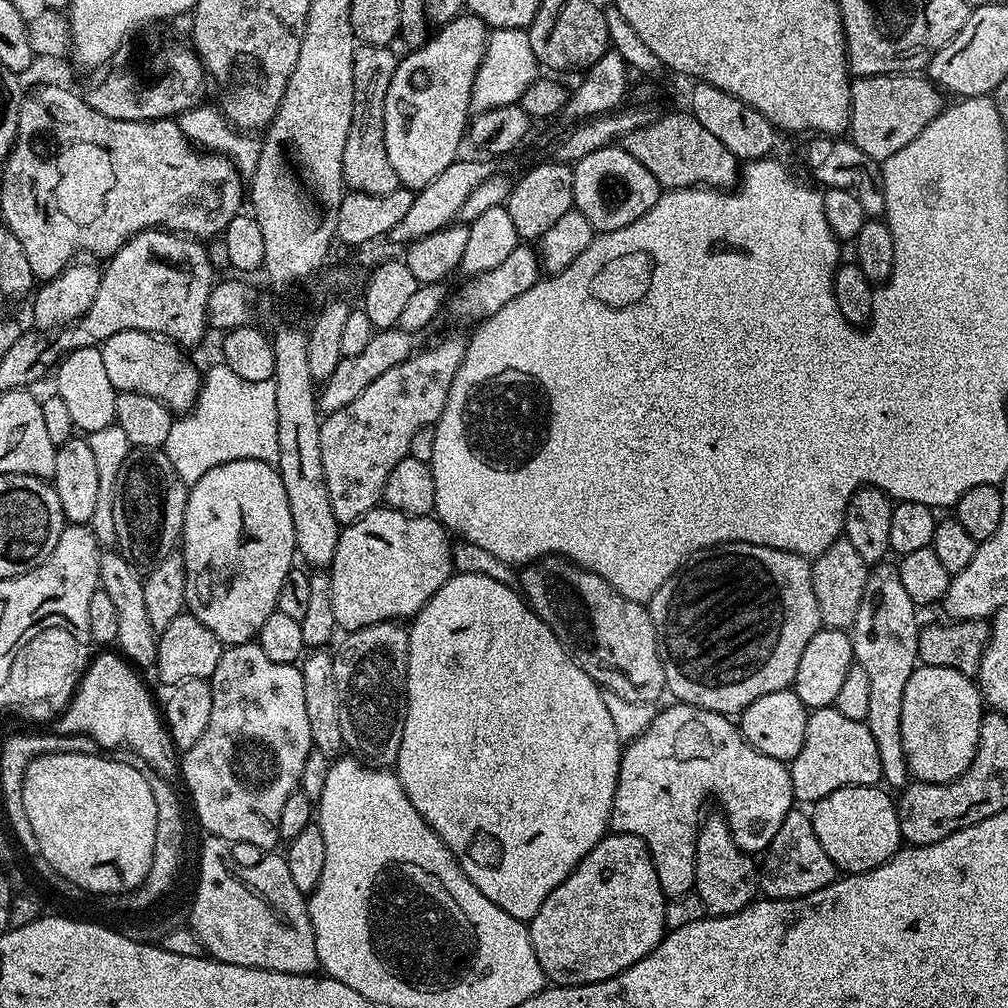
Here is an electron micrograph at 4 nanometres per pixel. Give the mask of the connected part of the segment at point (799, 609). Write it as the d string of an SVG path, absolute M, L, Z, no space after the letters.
M719 544L717 548L704 549L703 552L681 565L680 569L656 591L650 601L652 621L656 627L656 641L664 663L667 691L673 692L676 695L673 697L681 704L693 704L699 708L725 714L739 714L750 706L750 702L754 702L766 694L785 691L796 679L802 650L806 650L810 638L814 638L814 634L819 632L822 627L818 600L815 598L814 589L811 586L811 568L812 565L807 556L799 556L793 552L774 550L770 546L758 546L757 544Z

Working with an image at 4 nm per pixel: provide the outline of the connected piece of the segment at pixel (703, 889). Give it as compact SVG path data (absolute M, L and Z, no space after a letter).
M715 814L703 821L696 831L695 895L704 904L705 913L713 916L732 916L741 912L758 896L758 864L749 853L734 842L732 827L723 815Z

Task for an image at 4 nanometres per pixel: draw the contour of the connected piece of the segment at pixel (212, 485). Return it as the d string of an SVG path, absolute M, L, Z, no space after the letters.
M256 460L230 461L206 471L206 474L203 474L202 478L199 478L196 484L191 485L188 490L182 533L182 555L186 570L184 603L187 611L191 612L194 618L198 618L198 622L202 622L202 626L206 626L206 630L213 632L226 646L255 641L262 630L262 622L266 622L266 618L270 618L270 614L276 611L278 590L282 590L282 582L286 582L286 574L294 567L294 561L298 556L294 518L290 518L290 502L286 502L286 486L282 486L279 471L271 463Z

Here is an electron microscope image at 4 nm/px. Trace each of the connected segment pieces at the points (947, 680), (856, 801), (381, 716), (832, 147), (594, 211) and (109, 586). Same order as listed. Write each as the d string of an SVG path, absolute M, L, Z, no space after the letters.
M918 666L906 682L906 694L902 694L902 746L908 759L908 771L917 781L926 784L948 784L957 780L970 765L978 746L980 723L986 705L977 681L953 668Z
M867 784L839 788L826 794L826 798L816 801L811 809L814 834L818 834L822 850L830 854L830 862L834 862L841 873L855 874L874 870L894 853L901 851L896 800L887 794L883 787Z
M387 620L359 628L343 638L344 645L334 652L333 668L344 748L369 768L391 769L402 746L408 687L408 628Z
M820 134L809 140L812 141L809 142L804 156L808 159L809 170L812 171L811 179L824 188L837 188L854 194L854 198L862 202L865 217L883 217L884 207L889 207L890 202L884 196L884 173L881 165L866 154L862 154L862 150L858 150L858 146L853 144L851 139Z
M609 146L586 154L586 158L576 161L572 177L574 208L586 216L597 233L630 226L630 222L642 218L642 214L646 214L646 210L650 210L650 206L654 206L662 194L654 174L650 174L650 170L646 170L646 166L642 166L642 162L638 162L638 158L634 158L634 154L622 146Z
M104 550L100 553L100 588L106 594L110 594L114 607L118 609L116 644L119 651L133 665L139 666L141 669L151 669L156 662L158 630L154 626L150 626L150 617L146 611L144 576L118 550L112 550L112 552Z

